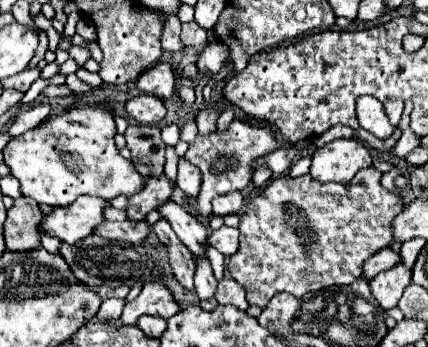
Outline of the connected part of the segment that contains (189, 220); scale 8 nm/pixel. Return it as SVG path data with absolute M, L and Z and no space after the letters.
M168 200L158 208L158 212L170 222L176 236L190 248L194 258L208 258L206 256L206 238L208 228L192 214L188 214L182 206Z

